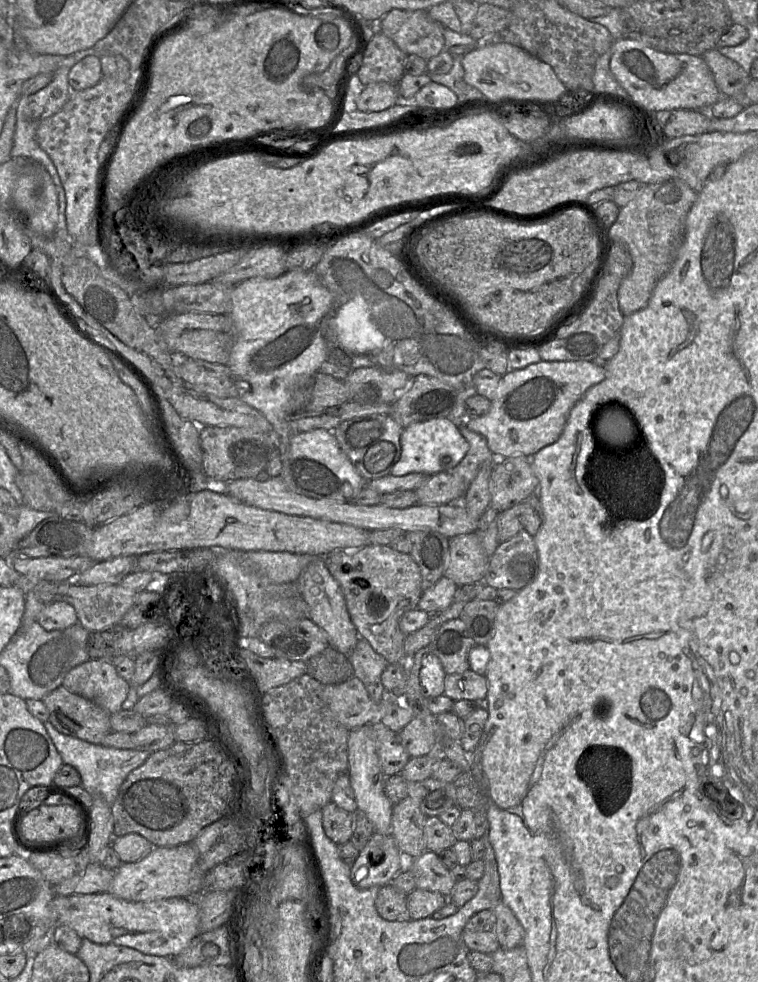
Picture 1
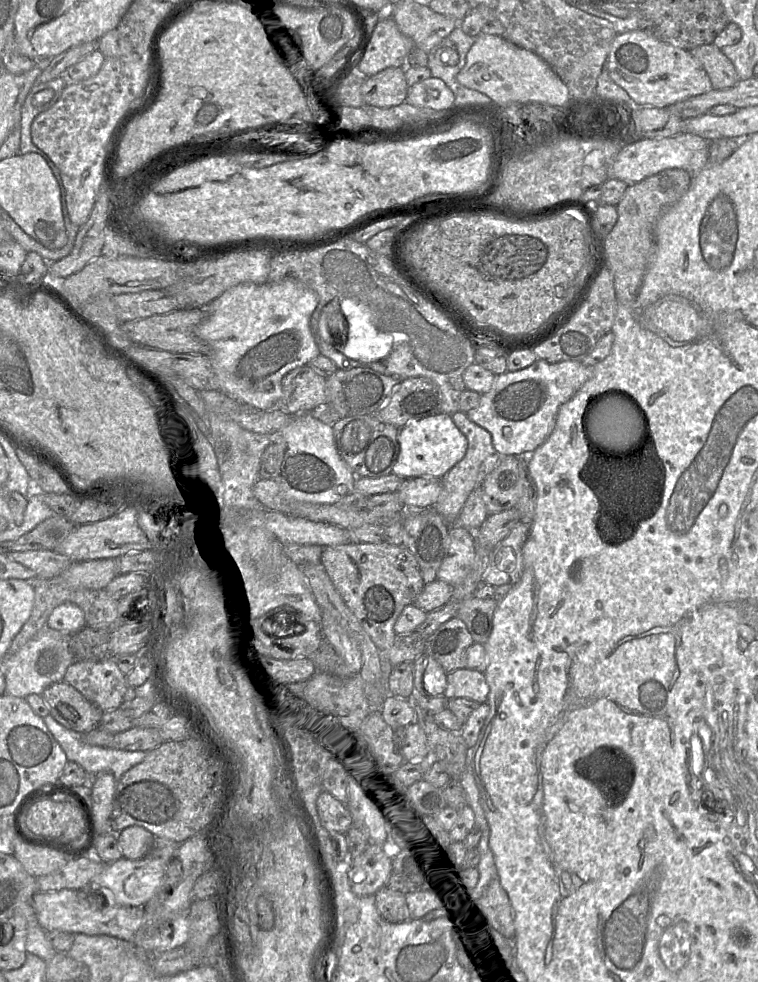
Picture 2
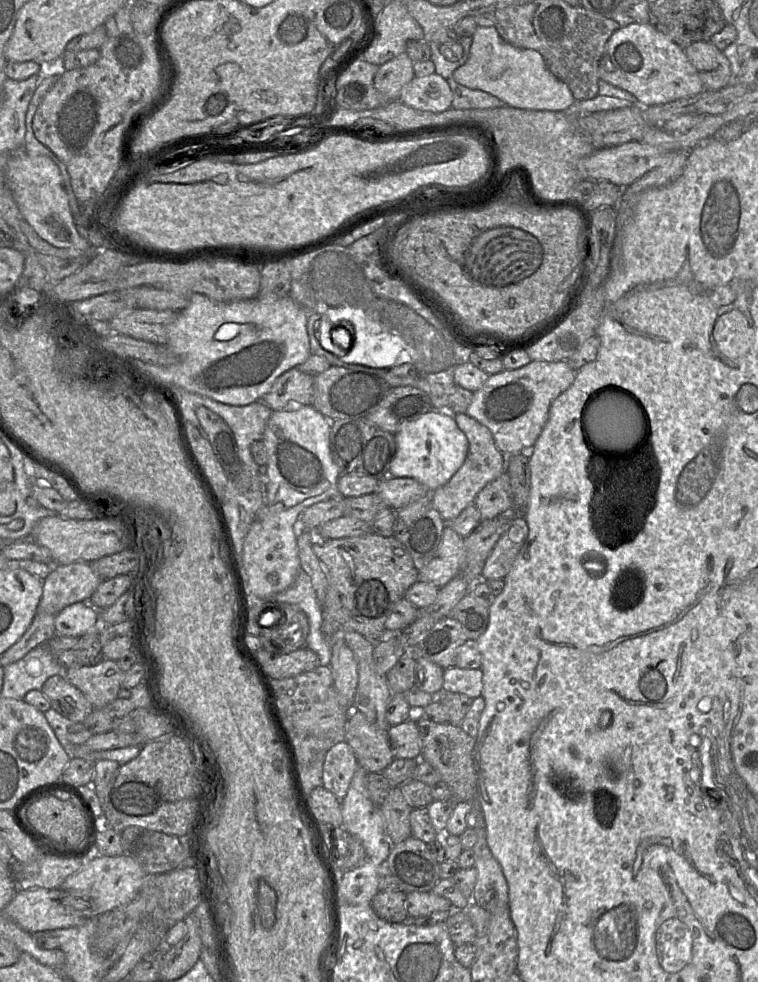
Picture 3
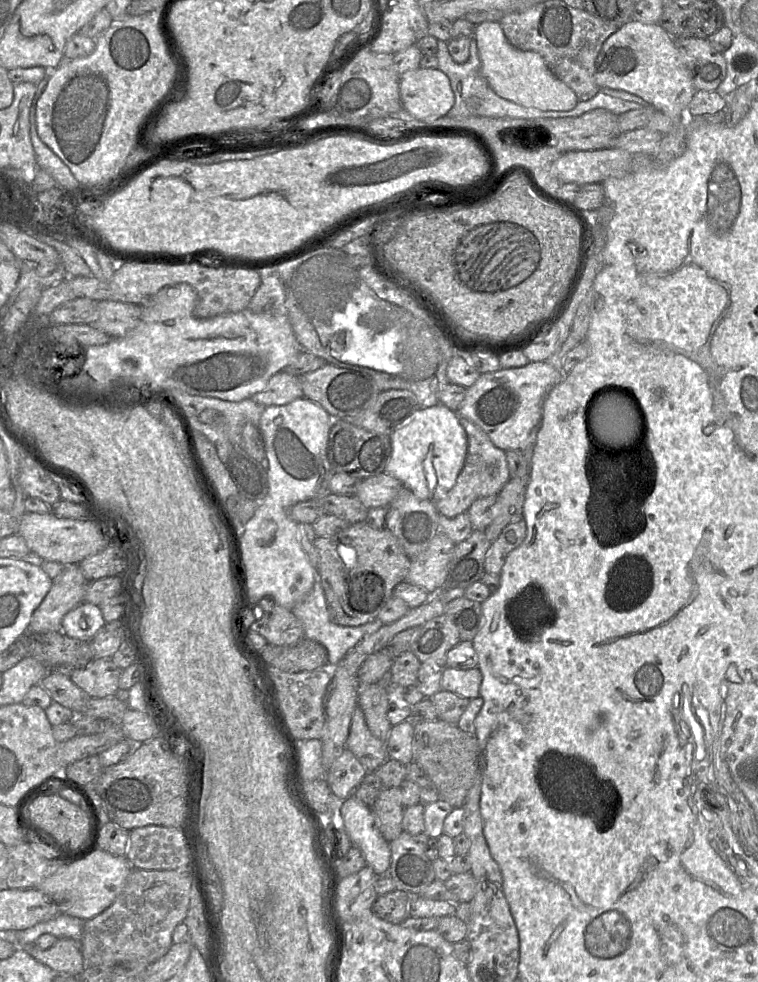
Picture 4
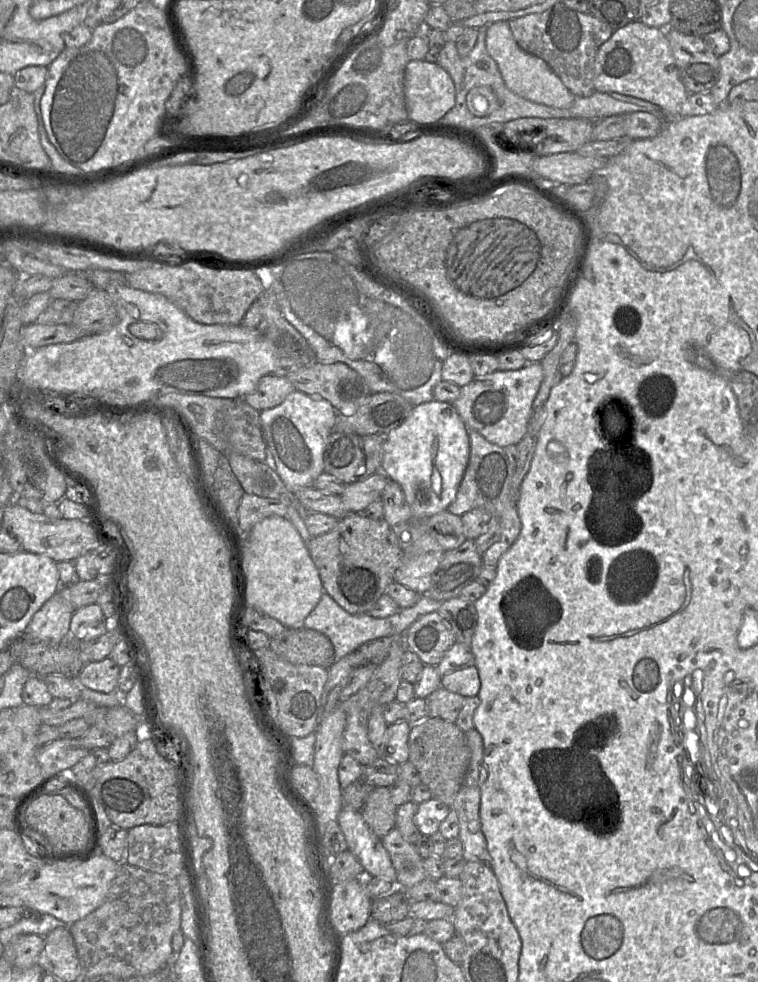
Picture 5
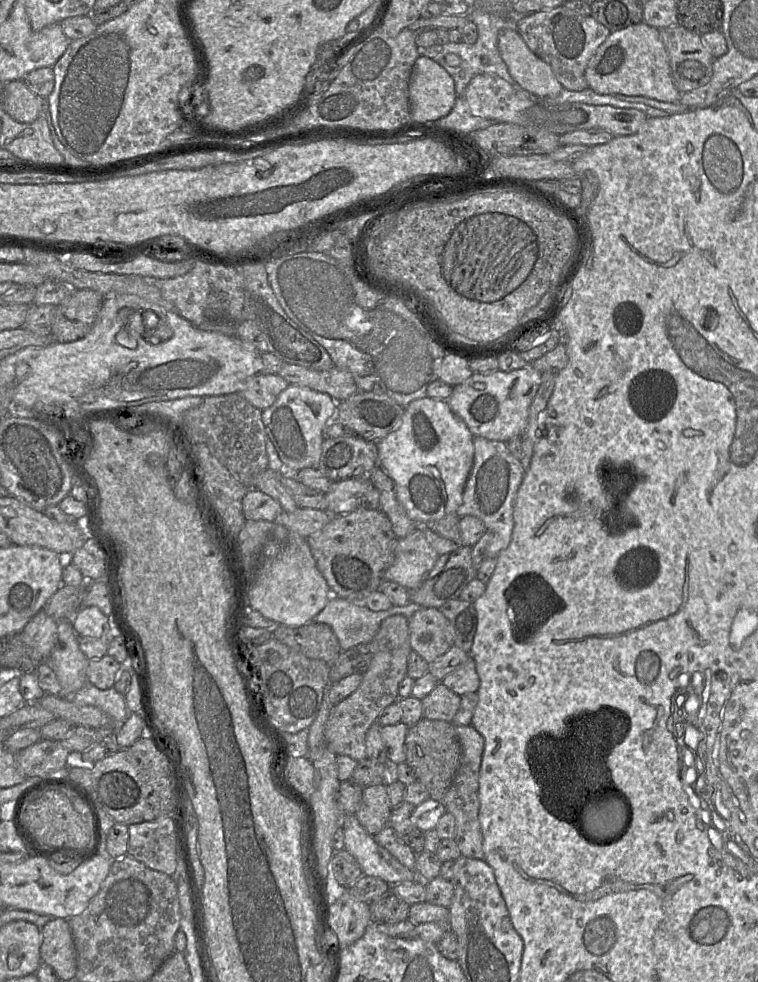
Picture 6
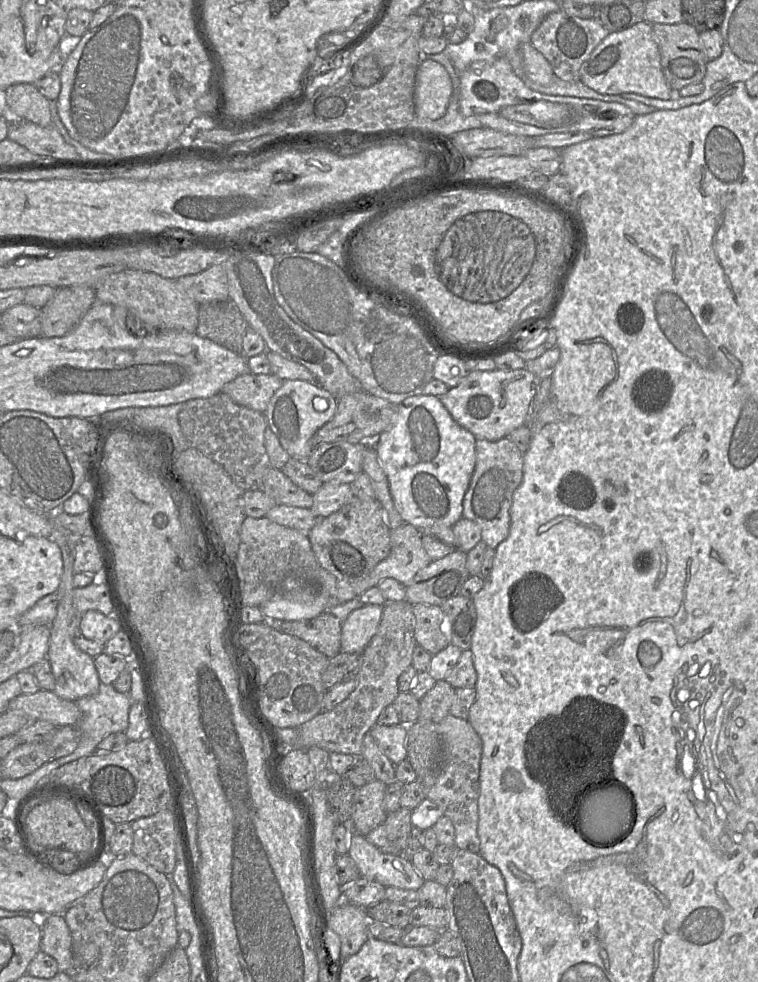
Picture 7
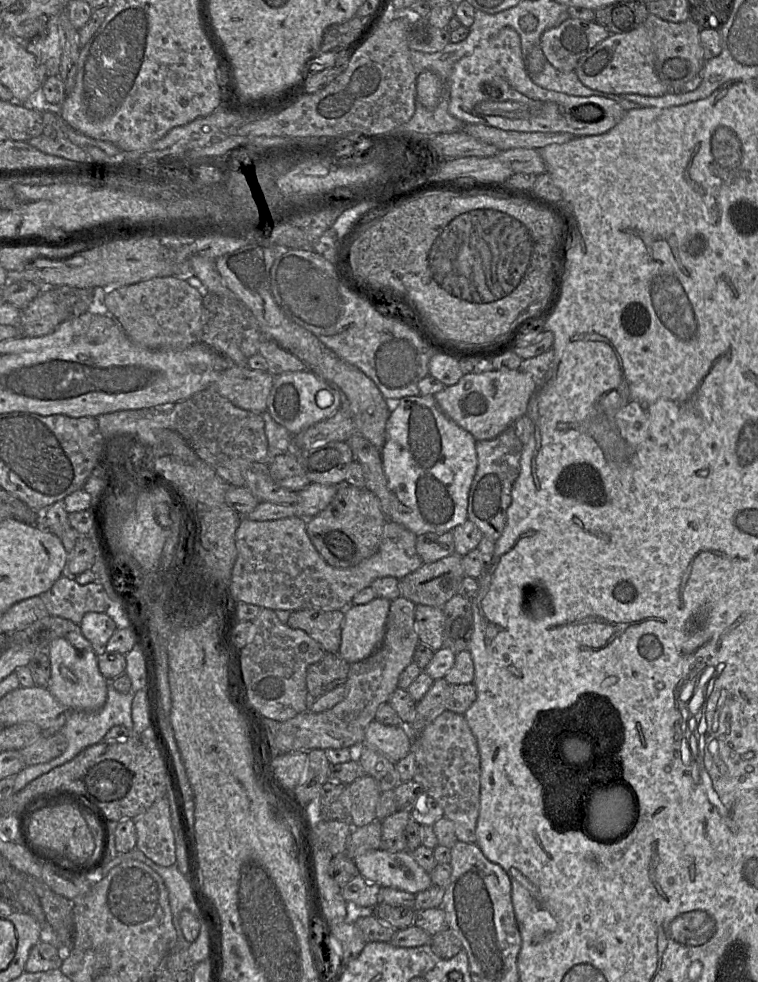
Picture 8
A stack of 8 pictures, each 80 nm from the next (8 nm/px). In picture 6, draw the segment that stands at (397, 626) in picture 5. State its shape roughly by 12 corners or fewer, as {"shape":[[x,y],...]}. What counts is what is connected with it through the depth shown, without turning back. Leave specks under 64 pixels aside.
{"shape":[[331,595],[313,621],[329,625],[341,650],[370,643],[388,617],[410,619],[410,602],[374,612]]}

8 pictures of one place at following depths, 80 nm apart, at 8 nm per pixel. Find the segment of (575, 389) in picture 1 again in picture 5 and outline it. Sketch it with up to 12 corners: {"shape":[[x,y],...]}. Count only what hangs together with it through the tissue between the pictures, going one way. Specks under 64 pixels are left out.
{"shape":[[540,362],[475,376],[452,405],[502,448],[526,434]]}

